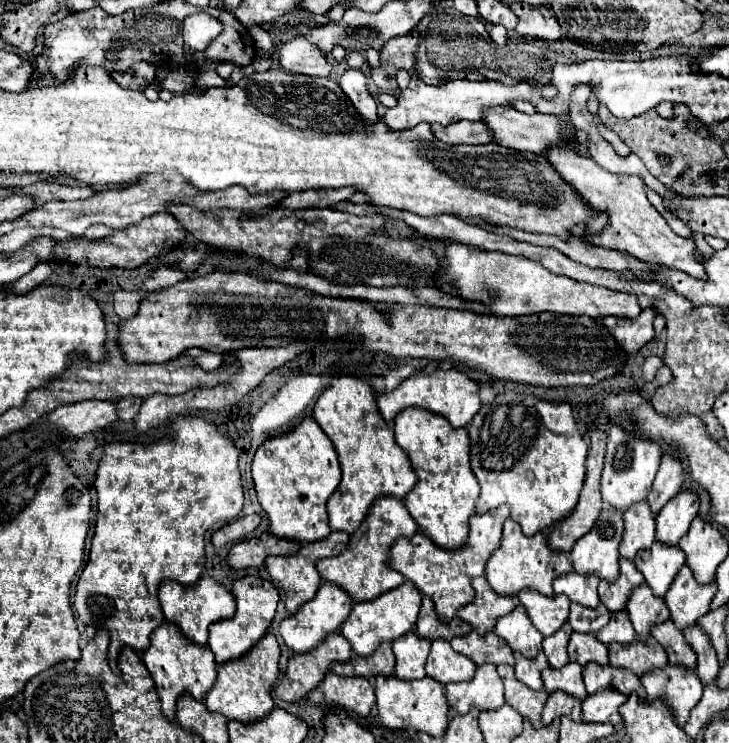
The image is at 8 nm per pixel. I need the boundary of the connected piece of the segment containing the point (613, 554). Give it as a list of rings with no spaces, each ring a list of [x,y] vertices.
[[[604,507],[600,523],[576,541],[570,551],[574,571],[578,575],[596,575],[600,581],[614,583],[618,579],[618,545],[622,539],[622,515]]]

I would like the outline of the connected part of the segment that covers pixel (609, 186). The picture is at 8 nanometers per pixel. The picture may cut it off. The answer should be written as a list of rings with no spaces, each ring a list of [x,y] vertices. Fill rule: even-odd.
[[[554,147],[548,151],[548,161],[560,171],[562,179],[572,183],[576,191],[582,195],[584,201],[588,201],[590,207],[598,211],[608,211],[610,223],[600,233],[600,237],[594,237],[596,245],[602,245],[606,249],[616,249],[634,255],[636,259],[650,263],[650,265],[666,265],[678,271],[684,271],[696,279],[706,279],[704,267],[694,259],[694,239],[678,237],[666,219],[654,209],[654,205],[646,197],[646,183],[636,175],[614,175],[598,167],[590,157],[582,157],[570,147]]]

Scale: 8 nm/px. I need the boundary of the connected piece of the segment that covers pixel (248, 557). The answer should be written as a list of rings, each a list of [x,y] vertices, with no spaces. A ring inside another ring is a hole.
[[[262,533],[258,539],[236,543],[228,553],[228,565],[234,571],[250,569],[250,567],[262,567],[266,557],[270,555],[292,555],[300,549],[296,541],[278,539],[270,533]]]

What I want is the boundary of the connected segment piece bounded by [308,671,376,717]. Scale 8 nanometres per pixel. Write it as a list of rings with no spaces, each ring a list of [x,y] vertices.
[[[330,671],[328,679],[320,683],[320,687],[312,691],[312,695],[308,695],[308,703],[314,707],[330,703],[330,707],[366,717],[376,699],[374,699],[374,687],[368,679],[340,679]]]

